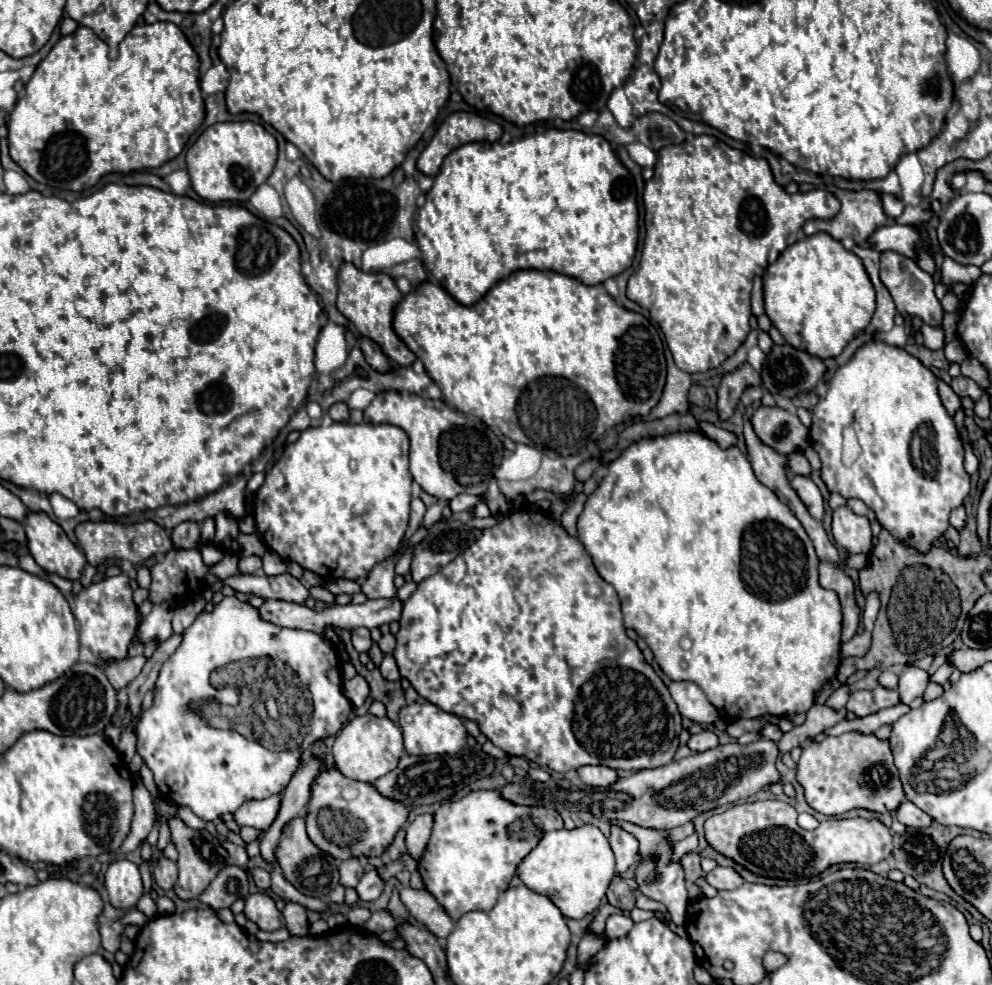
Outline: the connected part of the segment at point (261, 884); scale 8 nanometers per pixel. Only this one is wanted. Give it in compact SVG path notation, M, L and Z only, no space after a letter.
M256 868L252 876L254 876L254 882L256 882L258 890L262 890L262 892L268 892L270 890L270 874L266 870Z

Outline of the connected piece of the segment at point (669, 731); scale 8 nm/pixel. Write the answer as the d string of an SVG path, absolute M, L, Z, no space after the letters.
M528 508L528 510L514 510L514 512L504 514L504 516L498 520L496 526L482 530L482 536L480 536L470 548L466 548L466 552L462 552L462 556L456 556L450 564L442 566L434 576L428 576L426 580L422 580L422 582L418 584L416 592L414 592L414 594L404 602L404 606L402 606L400 632L396 634L394 658L396 658L396 664L398 664L398 670L400 670L402 678L406 678L406 680L412 684L412 688L418 692L418 696L422 696L424 700L428 700L428 702L440 706L440 708L446 710L446 712L452 712L452 714L456 714L456 716L460 716L460 718L466 718L466 720L476 722L478 728L480 728L480 732L482 732L494 746L502 748L506 754L524 756L524 758L532 760L534 764L546 766L546 768L550 768L550 770L554 770L554 772L570 772L570 770L578 770L578 768L588 766L588 764L602 764L602 766L610 766L610 768L614 768L614 770L644 770L644 768L656 768L656 766L664 766L664 764L672 762L672 758L674 758L674 754L676 754L676 748L678 748L678 734L680 734L680 730L682 730L682 716L678 714L678 708L676 708L674 700L670 698L670 692L668 692L668 688L664 686L664 682L660 680L660 676L652 670L650 664L644 662L644 656L642 656L642 652L638 650L636 642L626 636L616 590L614 590L608 582L604 582L604 580L600 578L600 574L596 572L596 568L594 568L594 564L592 564L592 558L590 558L590 554L586 552L584 544L582 544L578 538L568 536L566 530L562 528L562 524L560 524L558 520L554 520L550 514L542 512L542 510L530 510L530 508Z

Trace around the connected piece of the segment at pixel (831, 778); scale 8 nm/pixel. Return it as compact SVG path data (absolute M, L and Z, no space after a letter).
M858 732L826 738L802 748L798 782L804 788L806 802L826 816L836 816L852 808L894 812L904 800L904 790L900 786L888 742L882 742L876 736L862 736Z

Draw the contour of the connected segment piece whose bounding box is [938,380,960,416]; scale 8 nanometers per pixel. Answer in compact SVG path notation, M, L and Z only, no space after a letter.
M942 380L938 382L938 394L940 394L940 400L944 404L944 408L950 412L950 416L956 414L956 410L960 408L960 398L952 392L952 388L948 384L944 384Z

